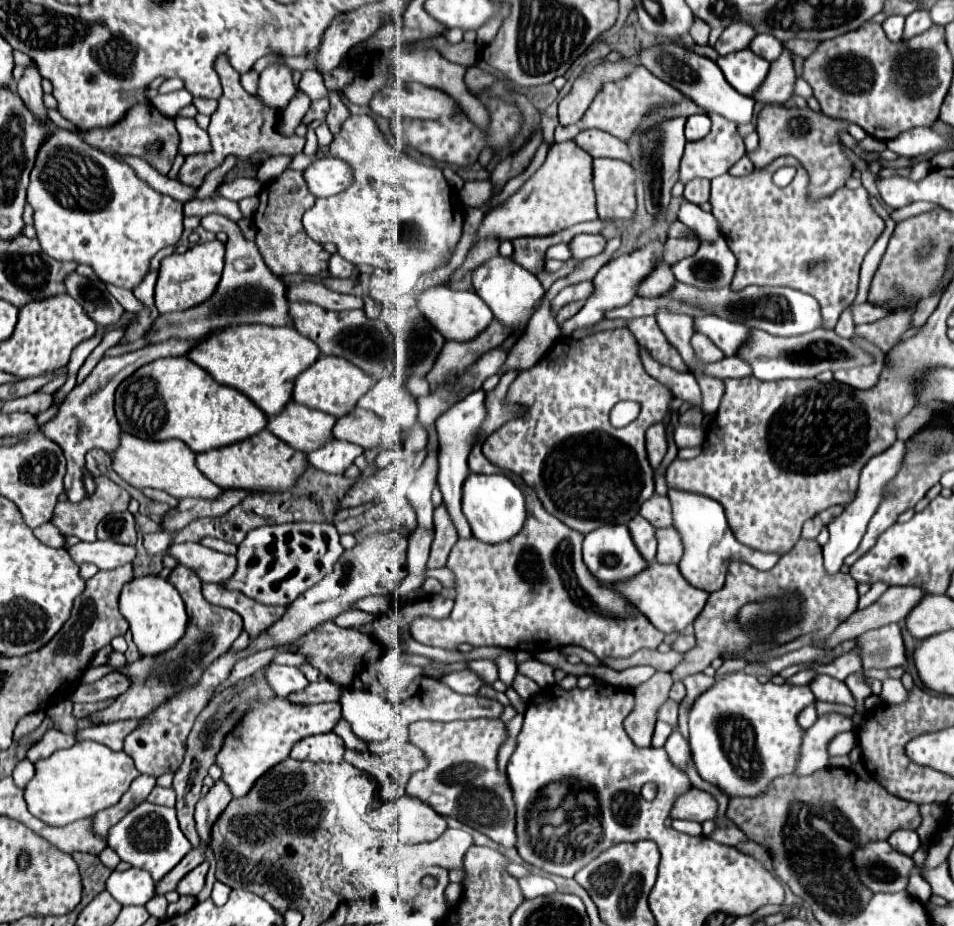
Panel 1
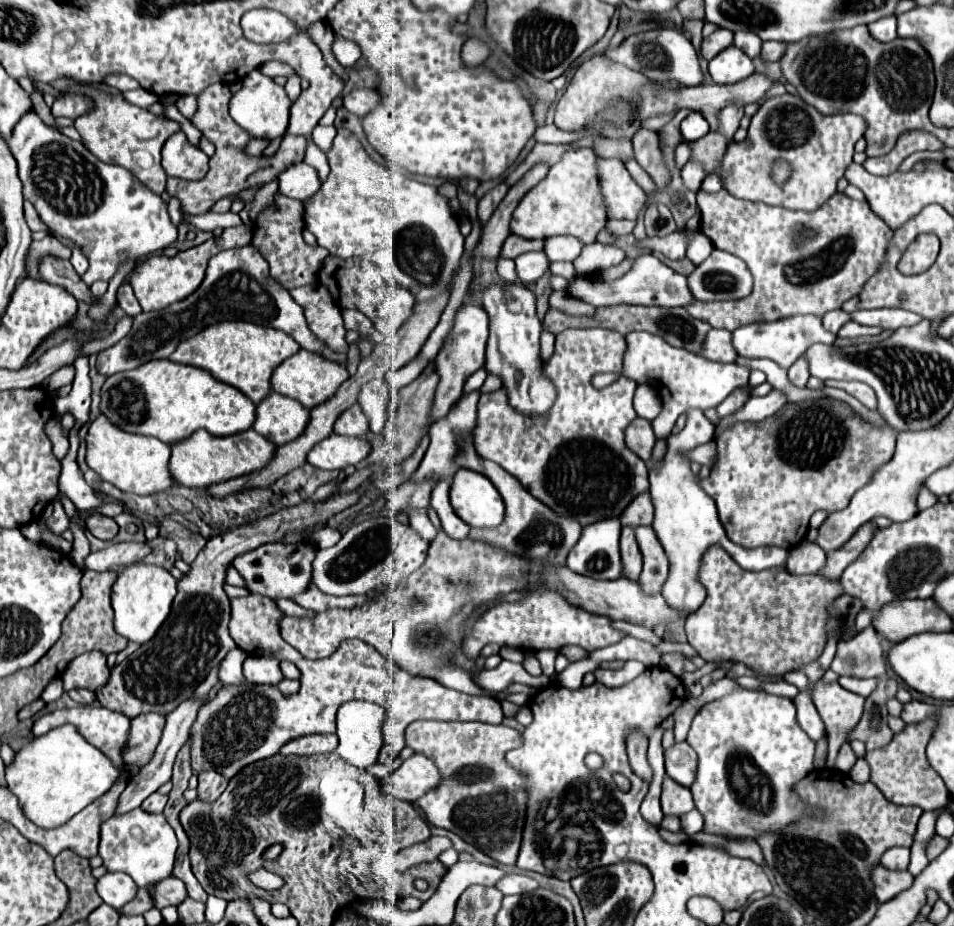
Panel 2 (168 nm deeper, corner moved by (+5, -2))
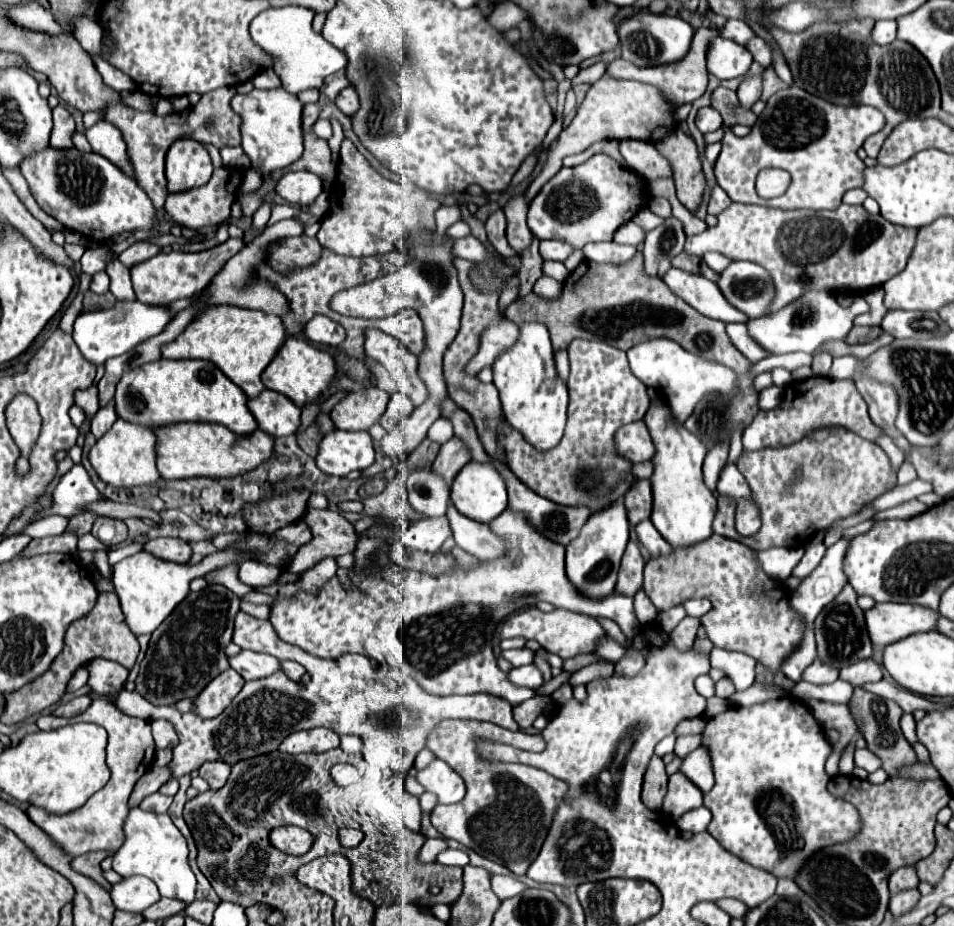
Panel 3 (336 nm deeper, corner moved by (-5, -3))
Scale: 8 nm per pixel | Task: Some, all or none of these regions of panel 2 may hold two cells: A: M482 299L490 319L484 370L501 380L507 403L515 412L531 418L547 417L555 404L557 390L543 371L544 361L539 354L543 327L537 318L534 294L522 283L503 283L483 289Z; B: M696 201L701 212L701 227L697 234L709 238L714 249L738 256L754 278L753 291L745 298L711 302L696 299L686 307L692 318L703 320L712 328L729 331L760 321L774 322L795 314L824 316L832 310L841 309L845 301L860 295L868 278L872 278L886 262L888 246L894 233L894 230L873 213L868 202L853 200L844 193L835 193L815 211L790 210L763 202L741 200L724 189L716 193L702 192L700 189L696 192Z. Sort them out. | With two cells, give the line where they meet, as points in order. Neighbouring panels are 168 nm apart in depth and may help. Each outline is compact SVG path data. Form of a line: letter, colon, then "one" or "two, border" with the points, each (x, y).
A: one
B: one

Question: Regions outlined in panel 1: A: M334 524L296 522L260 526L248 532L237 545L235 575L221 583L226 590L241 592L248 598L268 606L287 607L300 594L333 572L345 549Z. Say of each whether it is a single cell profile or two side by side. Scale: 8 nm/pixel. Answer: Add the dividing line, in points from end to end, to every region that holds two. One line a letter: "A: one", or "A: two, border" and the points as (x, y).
A: one

